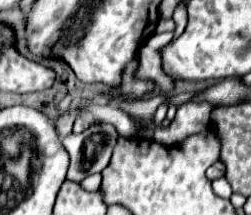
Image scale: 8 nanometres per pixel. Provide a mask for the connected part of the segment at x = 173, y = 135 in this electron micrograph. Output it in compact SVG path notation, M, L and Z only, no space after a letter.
M184 103L178 107L174 121L168 127L156 127L154 141L160 145L176 145L188 139L190 135L202 133L210 127L212 121L212 107L210 103Z

